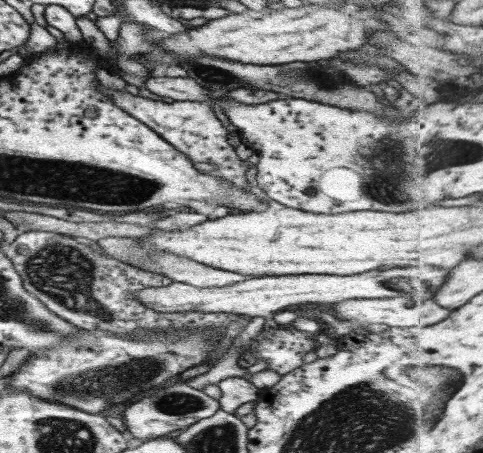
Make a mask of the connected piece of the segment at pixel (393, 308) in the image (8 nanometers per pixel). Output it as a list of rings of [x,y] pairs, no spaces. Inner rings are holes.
[[[408,296],[381,299],[349,299],[331,303],[331,310],[335,310],[335,317],[351,322],[352,330],[364,328],[369,324],[385,324],[388,327],[407,328],[407,326],[433,326],[445,320],[452,310],[443,308],[435,299],[412,299]]]

